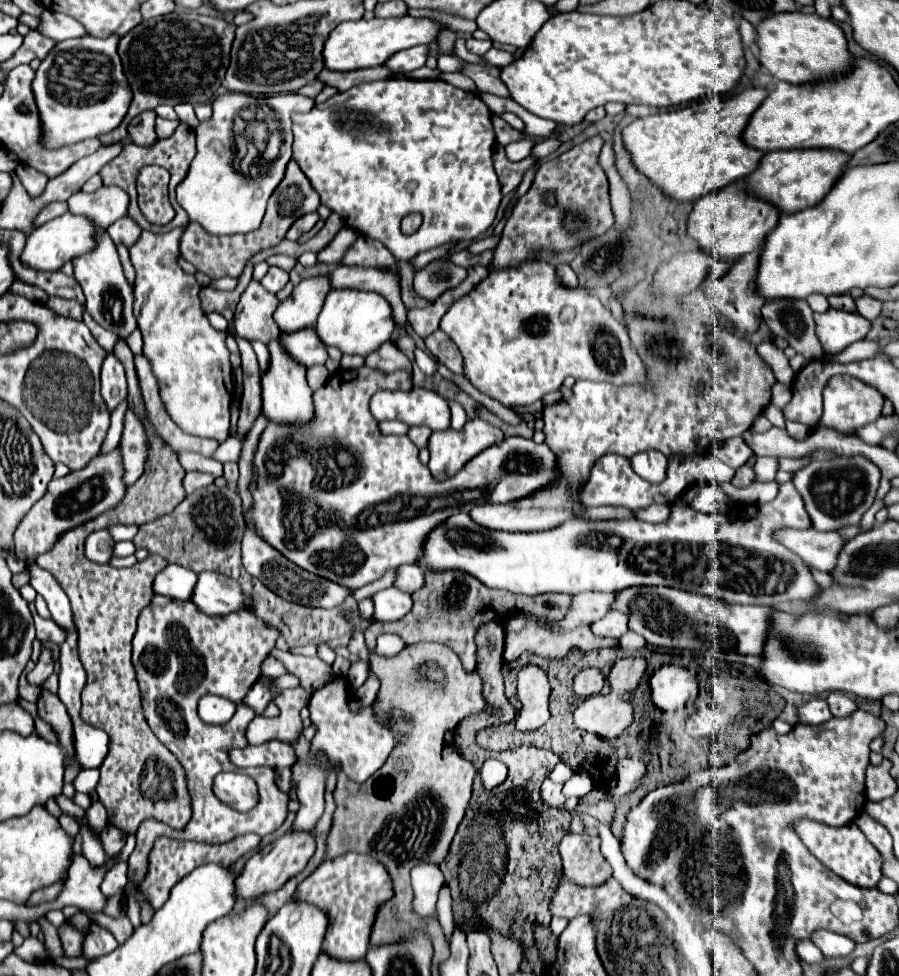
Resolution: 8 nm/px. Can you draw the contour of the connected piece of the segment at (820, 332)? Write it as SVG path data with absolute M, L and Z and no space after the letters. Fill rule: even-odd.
M829 308L823 314L815 314L817 338L827 354L845 350L849 344L859 342L871 330L871 322L857 312L843 312Z

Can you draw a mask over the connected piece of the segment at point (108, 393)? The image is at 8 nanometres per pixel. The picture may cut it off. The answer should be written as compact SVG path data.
M113 352L107 354L103 368L101 368L101 394L105 398L105 404L109 410L115 410L115 406L125 400L127 396L127 378L123 364L113 356Z

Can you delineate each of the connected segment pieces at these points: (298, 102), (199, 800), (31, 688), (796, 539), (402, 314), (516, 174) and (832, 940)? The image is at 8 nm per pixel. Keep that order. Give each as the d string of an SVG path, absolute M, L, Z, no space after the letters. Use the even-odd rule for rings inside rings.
M227 92L213 100L211 108L213 114L209 120L199 122L195 128L197 134L197 154L191 162L191 168L185 176L185 180L177 186L177 202L187 212L191 222L197 222L205 228L205 232L213 236L233 236L233 234L249 234L261 226L265 206L277 184L285 176L287 162L292 158L292 121L293 112L309 112L315 106L313 98L301 96L301 94L279 94L279 96L267 96L263 102L275 108L275 112L281 116L281 128L283 133L283 146L280 148L279 158L271 162L267 168L261 168L259 178L247 178L243 174L237 174L233 170L235 157L233 124L238 113L249 108L251 104L261 104L261 98L239 94L239 92Z
M155 596L151 600L151 604L141 612L139 616L139 626L133 638L133 666L137 670L137 682L141 688L141 700L143 700L143 710L145 710L145 718L153 730L153 734L165 744L167 750L171 750L171 754L181 762L185 774L187 774L187 788L191 794L191 806L193 806L193 816L189 820L189 824L181 830L169 828L167 824L147 818L141 822L139 830L137 830L137 846L135 852L129 858L129 878L135 880L135 884L139 884L145 878L147 872L147 856L149 850L153 848L153 842L157 836L169 836L169 838L177 838L177 840L195 840L195 842L209 842L209 844L217 844L217 842L229 842L239 834L259 834L259 836L267 836L273 830L277 830L283 820L285 820L285 810L287 810L287 794L283 794L277 784L275 784L275 770L269 766L257 766L257 768L247 768L245 772L251 776L257 783L259 788L259 802L253 810L249 810L247 814L241 814L233 808L229 808L227 804L219 802L211 790L213 786L213 778L219 772L229 772L229 770L239 770L229 762L229 750L231 748L245 748L247 746L247 738L245 738L245 730L255 717L255 712L245 704L245 696L249 692L249 688L259 680L261 676L261 662L269 656L269 652L275 648L275 640L279 638L279 632L275 628L269 628L257 614L253 612L233 612L229 616L205 616L201 614L201 610L189 600L189 602L181 602L181 600L173 600L167 596ZM203 694L215 694L215 696L223 696L229 698L235 704L235 714L227 724L215 726L215 724L207 724L199 718L197 714L197 702Z
M29 660L19 678L19 696L25 698L25 700L29 700L29 702L37 702L39 696L41 696L41 688L39 688L39 686L31 685L26 679L27 674L33 670L34 667L35 663L32 660Z
M815 528L781 530L775 538L821 572L831 572L837 566L837 556L847 542L839 532L819 532Z
M339 264L329 272L333 288L355 288L355 290L373 290L385 296L393 306L393 316L397 326L407 324L407 310L399 300L401 294L401 276L385 268L357 268Z
M501 146L495 148L495 152L493 152L493 164L495 164L495 172L497 172L497 176L499 176L503 194L511 194L511 192L517 190L517 186L519 186L523 174L525 174L525 170L527 170L533 162L535 162L535 160L533 160L531 156L525 158L525 160L521 160L521 162L509 162L509 160L505 158L505 154L503 154L503 148L501 148Z
M817 930L811 934L811 942L821 950L821 954L825 958L833 958L833 956L849 956L855 948L855 942L841 936L841 934L835 934L835 932L829 932L829 930Z

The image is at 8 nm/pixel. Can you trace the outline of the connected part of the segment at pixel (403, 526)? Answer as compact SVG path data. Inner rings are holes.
M369 366L337 370L325 386L313 392L313 420L309 420L309 424L289 426L267 424L253 460L255 482L251 484L251 494L255 502L249 516L255 520L259 534L299 568L351 588L351 592L373 582L375 576L381 576L383 570L395 568L397 564L417 564L423 554L425 536L429 536L429 532L449 516L469 512L477 504L507 504L521 500L525 496L533 496L533 492L539 492L541 488L557 484L559 480L557 456L547 444L535 444L533 440L513 436L477 454L449 482L435 482L429 468L417 458L419 448L407 436L383 436L377 420L369 412L369 400L377 390L409 388L409 370L383 372Z

